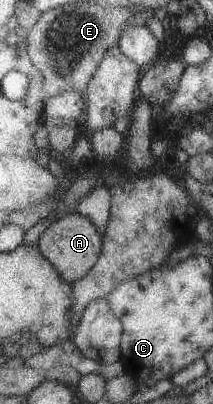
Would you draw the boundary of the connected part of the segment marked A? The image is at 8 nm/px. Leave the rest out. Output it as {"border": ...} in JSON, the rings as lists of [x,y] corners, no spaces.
{"border":[[[72,211],[54,221],[41,235],[39,249],[57,266],[61,275],[74,284],[97,265],[105,250],[105,237],[97,224],[85,214]]]}

